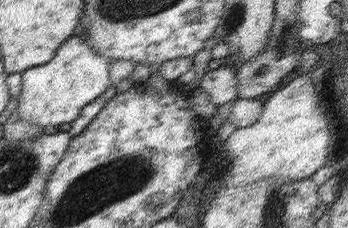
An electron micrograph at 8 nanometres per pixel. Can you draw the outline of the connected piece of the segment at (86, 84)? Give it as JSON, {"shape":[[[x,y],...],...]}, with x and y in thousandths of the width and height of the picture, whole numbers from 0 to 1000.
{"shape":[[[210,154],[164,215],[158,246],[118,289],[95,289],[63,316],[63,399],[46,496],[57,513],[57,566],[80,570],[95,544],[121,566],[170,557],[210,535],[241,465],[313,399],[316,263],[279,237],[250,184],[247,154]]]}

